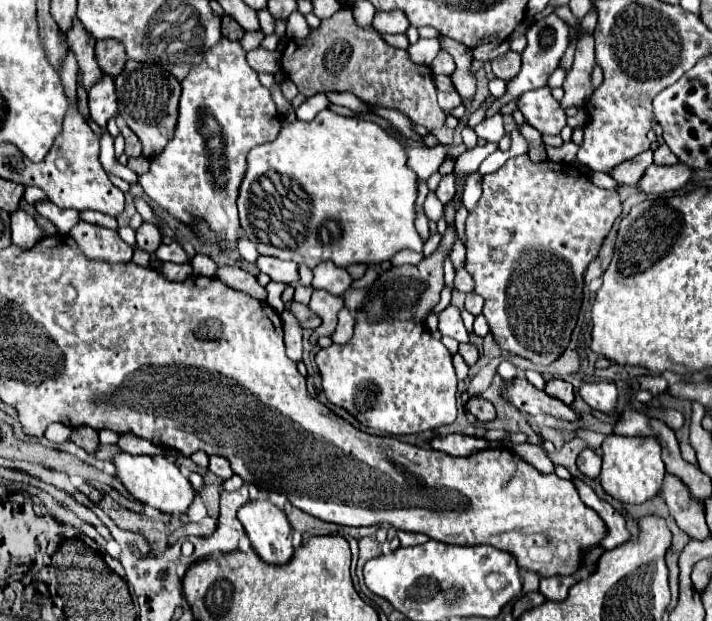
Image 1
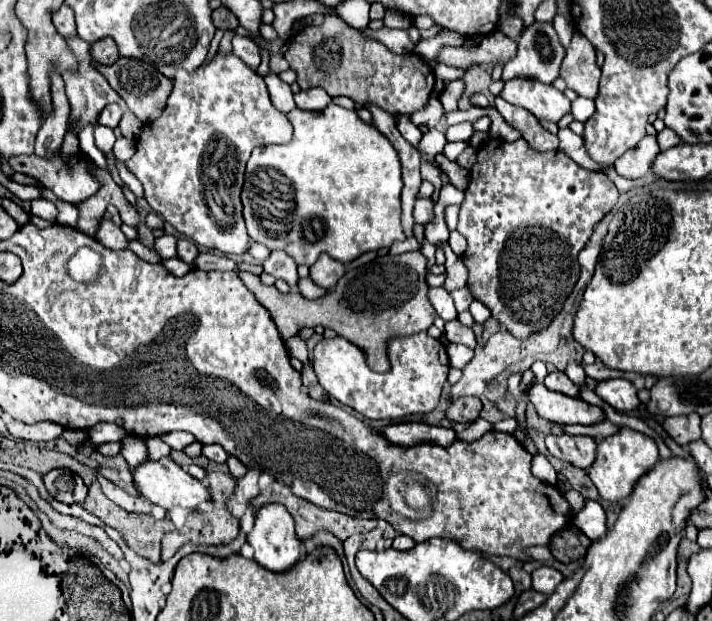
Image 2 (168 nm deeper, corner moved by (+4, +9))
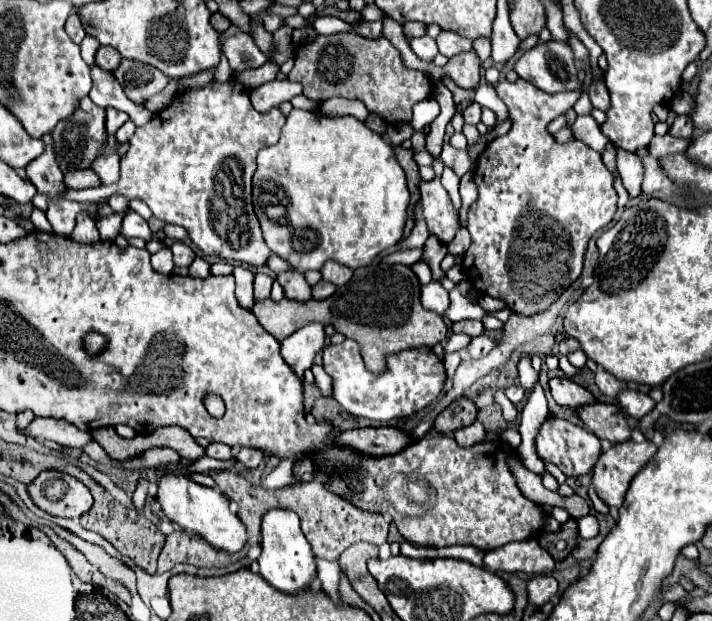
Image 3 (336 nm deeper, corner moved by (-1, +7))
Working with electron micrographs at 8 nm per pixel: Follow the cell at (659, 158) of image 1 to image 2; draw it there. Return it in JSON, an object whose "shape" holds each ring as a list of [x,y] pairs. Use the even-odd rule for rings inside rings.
{"shape":[[[665,128],[665,130],[661,130],[661,132],[657,134],[657,144],[659,144],[659,150],[663,152],[663,150],[669,150],[669,148],[681,144],[681,140],[679,140],[677,134],[673,134],[669,128]]]}

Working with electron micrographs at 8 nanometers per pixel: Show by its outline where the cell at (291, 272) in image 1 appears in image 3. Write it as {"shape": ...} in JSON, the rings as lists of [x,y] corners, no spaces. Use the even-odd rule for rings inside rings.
{"shape":[[[282,272],[282,274],[278,274],[278,282],[284,288],[284,294],[288,300],[308,302],[312,298],[312,288],[306,282],[304,274],[300,274],[300,272]]]}

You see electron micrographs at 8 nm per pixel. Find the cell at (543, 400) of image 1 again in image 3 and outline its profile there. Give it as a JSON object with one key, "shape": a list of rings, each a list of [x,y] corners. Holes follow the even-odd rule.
{"shape":[[[590,404],[576,410],[584,426],[598,438],[606,438],[612,444],[630,440],[632,428],[624,412],[616,404]]]}

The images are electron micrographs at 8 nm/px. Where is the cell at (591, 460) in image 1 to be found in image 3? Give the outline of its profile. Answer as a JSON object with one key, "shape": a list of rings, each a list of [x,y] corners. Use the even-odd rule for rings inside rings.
{"shape":[[[546,418],[536,436],[536,452],[542,460],[556,464],[566,476],[582,476],[588,474],[600,456],[600,440],[586,428],[572,424],[564,418]]]}

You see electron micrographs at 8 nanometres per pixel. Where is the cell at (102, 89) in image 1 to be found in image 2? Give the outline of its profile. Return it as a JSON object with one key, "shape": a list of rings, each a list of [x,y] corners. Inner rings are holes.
{"shape":[[[105,106],[105,108],[101,110],[101,114],[99,114],[99,124],[103,124],[103,126],[109,126],[109,128],[115,128],[115,126],[119,124],[121,116],[123,116],[123,110],[121,110],[121,108]]]}

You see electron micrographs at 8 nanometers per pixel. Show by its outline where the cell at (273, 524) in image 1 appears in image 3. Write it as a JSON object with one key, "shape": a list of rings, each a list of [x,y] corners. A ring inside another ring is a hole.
{"shape":[[[270,510],[262,520],[262,554],[258,558],[260,576],[284,594],[298,594],[312,586],[316,578],[316,556],[300,530],[300,520],[290,510]]]}

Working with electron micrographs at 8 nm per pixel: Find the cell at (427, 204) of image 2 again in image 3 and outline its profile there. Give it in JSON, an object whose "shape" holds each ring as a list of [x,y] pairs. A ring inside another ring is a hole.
{"shape":[[[434,176],[430,182],[420,182],[422,194],[422,218],[432,236],[436,236],[442,244],[452,242],[458,230],[458,212],[452,206],[452,200],[444,186],[440,184],[440,176]]]}

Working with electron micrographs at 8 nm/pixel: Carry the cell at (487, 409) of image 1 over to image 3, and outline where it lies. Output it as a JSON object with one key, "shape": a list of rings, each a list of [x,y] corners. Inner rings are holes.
{"shape":[[[458,398],[454,400],[446,410],[442,410],[436,418],[434,418],[434,430],[446,434],[446,432],[454,432],[458,428],[470,426],[476,420],[476,406],[468,400],[468,398]]]}

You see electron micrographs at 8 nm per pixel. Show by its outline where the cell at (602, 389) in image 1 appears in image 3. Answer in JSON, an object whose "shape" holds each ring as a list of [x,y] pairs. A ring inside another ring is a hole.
{"shape":[[[628,388],[620,392],[618,404],[620,404],[620,408],[622,408],[628,416],[632,416],[632,418],[636,418],[636,420],[640,420],[640,418],[646,416],[648,412],[652,412],[652,408],[656,406],[656,402],[654,402],[648,394],[642,394],[642,392],[638,392],[638,390],[628,390]]]}

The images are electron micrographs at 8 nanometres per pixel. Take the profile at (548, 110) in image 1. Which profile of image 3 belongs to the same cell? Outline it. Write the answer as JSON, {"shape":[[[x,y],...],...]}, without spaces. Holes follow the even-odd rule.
{"shape":[[[502,78],[496,84],[496,90],[508,108],[512,128],[506,136],[492,140],[476,162],[474,182],[478,186],[478,200],[468,210],[466,228],[472,236],[472,244],[464,254],[462,266],[478,292],[502,298],[512,312],[530,316],[554,304],[558,296],[580,278],[588,240],[594,232],[612,222],[618,196],[612,186],[614,178],[596,150],[580,140],[560,144],[548,132],[548,124],[566,114],[580,98],[580,92],[548,94],[522,78],[516,82]]]}

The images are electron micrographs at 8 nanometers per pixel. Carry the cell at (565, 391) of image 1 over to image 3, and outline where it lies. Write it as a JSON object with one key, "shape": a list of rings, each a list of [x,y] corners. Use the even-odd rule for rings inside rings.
{"shape":[[[552,378],[550,390],[552,390],[552,396],[554,396],[556,404],[572,408],[572,410],[596,402],[596,398],[584,386],[576,384],[570,378]]]}

